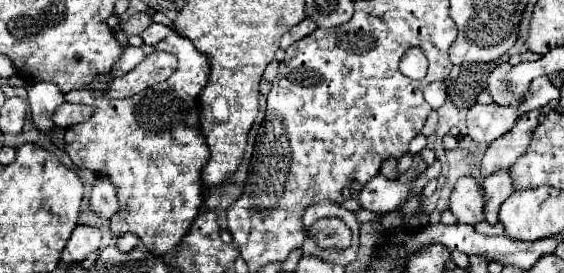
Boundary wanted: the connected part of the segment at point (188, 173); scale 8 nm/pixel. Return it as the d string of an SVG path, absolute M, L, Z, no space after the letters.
M171 33L167 39L163 39L161 43L153 45L153 47L141 45L141 47L131 49L131 45L127 45L123 59L115 65L115 75L127 73L127 53L153 53L153 51L173 53L179 59L179 67L169 79L149 87L141 94L121 99L121 101L109 101L103 97L103 89L97 89L97 87L103 87L103 85L99 85L99 79L83 91L65 93L67 103L85 103L95 109L95 113L91 115L89 121L73 125L65 131L65 145L67 145L65 151L77 167L89 169L97 175L105 175L115 185L121 207L111 217L111 231L115 235L119 235L123 231L133 231L139 235L139 239L145 243L145 247L153 255L165 255L189 231L189 227L191 227L193 219L199 215L199 209L203 203L203 185L201 185L199 173L209 159L209 147L207 147L207 143L203 139L203 131L201 131L197 97L203 91L203 87L207 85L211 71L209 71L207 55L197 51L195 45L187 37Z

